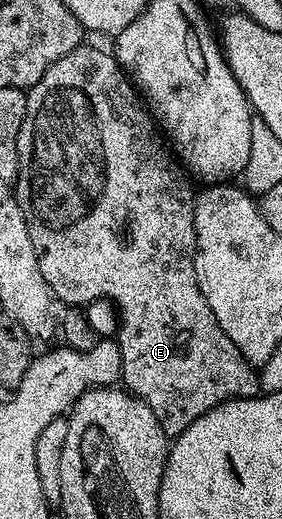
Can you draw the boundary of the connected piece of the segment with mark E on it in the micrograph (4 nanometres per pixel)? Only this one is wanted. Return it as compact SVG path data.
M89 44L78 46L72 52L68 52L68 56L56 60L56 64L52 64L52 68L48 68L48 72L40 76L38 83L29 87L26 96L26 115L18 137L16 197L26 217L28 236L32 240L32 248L40 264L40 276L44 276L46 287L57 301L59 298L63 302L61 304L63 307L86 308L89 302L94 302L97 298L107 298L108 301L114 302L115 308L118 309L116 341L122 361L121 385L134 397L148 404L148 408L152 408L156 420L168 436L184 433L197 418L204 416L221 402L229 402L231 398L257 398L260 394L259 371L250 365L250 361L242 355L240 348L236 348L236 344L228 340L224 328L220 328L216 316L212 316L212 308L208 308L208 300L204 300L198 287L194 267L196 190L190 185L192 182L187 171L179 165L175 155L168 149L155 119L140 101L139 91L132 85L126 71L118 65L113 53L106 51L105 54L104 51L97 50Z

